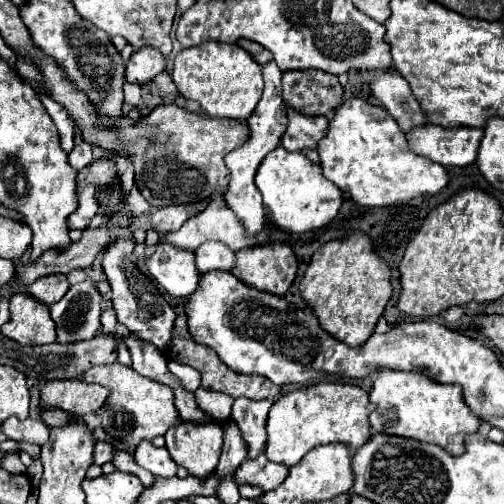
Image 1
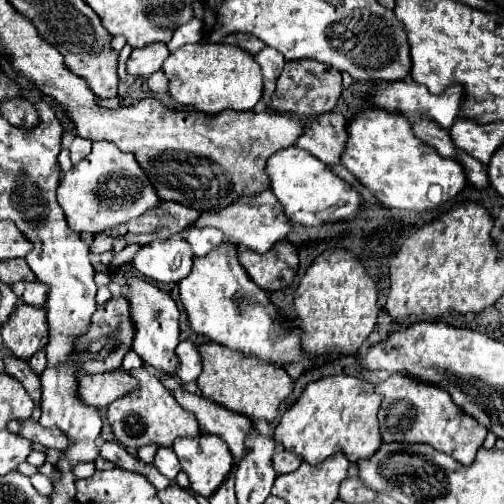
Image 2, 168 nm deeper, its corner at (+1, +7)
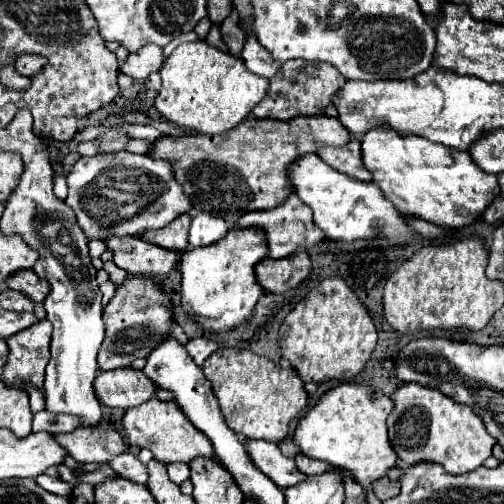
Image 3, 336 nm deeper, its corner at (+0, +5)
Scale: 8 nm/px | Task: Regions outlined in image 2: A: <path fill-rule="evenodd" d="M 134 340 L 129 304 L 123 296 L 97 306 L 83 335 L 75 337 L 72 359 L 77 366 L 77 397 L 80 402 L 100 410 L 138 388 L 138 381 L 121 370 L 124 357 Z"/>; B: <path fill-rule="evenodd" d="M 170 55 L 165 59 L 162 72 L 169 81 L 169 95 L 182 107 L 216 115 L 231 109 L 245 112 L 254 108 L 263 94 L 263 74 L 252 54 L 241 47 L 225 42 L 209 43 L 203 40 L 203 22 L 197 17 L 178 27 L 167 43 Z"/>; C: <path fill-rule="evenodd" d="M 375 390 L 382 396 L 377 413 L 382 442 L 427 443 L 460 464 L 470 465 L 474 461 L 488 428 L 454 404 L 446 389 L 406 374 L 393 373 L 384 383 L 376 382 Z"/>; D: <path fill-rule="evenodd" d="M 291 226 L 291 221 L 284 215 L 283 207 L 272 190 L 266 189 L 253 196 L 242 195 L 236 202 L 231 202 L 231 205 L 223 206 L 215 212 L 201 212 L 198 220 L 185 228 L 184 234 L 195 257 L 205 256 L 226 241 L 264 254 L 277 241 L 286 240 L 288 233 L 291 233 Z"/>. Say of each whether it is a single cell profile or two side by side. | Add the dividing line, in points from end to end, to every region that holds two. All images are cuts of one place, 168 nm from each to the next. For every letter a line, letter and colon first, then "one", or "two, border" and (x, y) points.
A: two, border (120, 370), (116, 369), (91, 374), (78, 373)
B: two, border (203, 41), (182, 44), (171, 52)
C: one
D: two, border (187, 228), (213, 226), (223, 234), (226, 240)

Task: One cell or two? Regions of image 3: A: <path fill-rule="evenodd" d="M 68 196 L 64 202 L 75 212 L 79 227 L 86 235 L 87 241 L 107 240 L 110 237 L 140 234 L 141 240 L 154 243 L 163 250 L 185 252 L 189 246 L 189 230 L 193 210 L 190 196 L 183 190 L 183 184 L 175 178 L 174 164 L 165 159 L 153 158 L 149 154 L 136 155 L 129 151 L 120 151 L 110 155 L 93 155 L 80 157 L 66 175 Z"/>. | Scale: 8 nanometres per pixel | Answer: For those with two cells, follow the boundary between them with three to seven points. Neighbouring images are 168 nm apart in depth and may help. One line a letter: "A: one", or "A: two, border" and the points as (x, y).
A: two, border (192, 213), (180, 214), (164, 226), (145, 230), (140, 234)

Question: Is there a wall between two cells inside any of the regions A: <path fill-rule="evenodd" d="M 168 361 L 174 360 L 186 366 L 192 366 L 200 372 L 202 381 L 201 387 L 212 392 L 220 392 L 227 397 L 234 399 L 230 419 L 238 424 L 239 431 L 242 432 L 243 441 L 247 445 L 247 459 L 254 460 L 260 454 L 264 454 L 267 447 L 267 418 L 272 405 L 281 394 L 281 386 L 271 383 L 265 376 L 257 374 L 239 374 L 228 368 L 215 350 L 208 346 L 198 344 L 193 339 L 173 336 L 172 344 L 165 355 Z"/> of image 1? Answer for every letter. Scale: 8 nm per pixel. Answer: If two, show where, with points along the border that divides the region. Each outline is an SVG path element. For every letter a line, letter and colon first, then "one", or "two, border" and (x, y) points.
A: two, border (234, 399), (243, 396), (250, 399), (270, 399), (273, 401)

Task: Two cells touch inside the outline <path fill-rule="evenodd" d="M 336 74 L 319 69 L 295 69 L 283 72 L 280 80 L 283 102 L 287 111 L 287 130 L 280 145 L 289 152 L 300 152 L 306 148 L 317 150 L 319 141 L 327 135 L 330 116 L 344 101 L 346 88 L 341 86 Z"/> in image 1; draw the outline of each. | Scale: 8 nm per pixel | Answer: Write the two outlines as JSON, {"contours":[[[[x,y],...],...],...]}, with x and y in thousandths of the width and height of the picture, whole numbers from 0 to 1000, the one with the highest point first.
{"contours":[[[[585,137],[562,143],[556,159],[562,202],[567,212],[601,230],[659,230],[687,192],[687,187],[681,188],[687,175],[677,171],[669,151],[633,137]]],[[[567,212],[569,258],[556,288],[573,302],[595,302],[607,294],[629,298],[633,280],[649,268],[655,230],[601,230]]]]}

